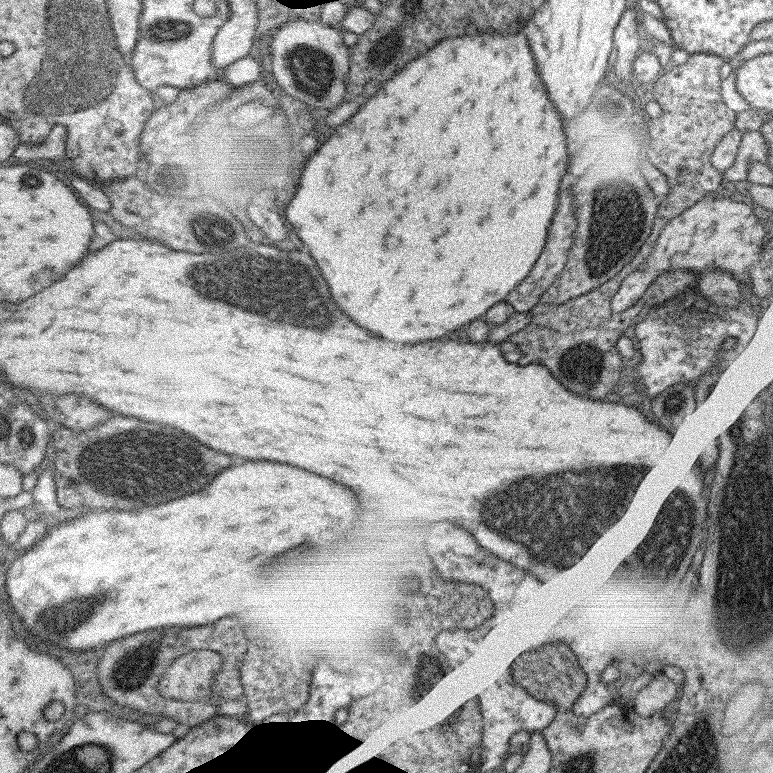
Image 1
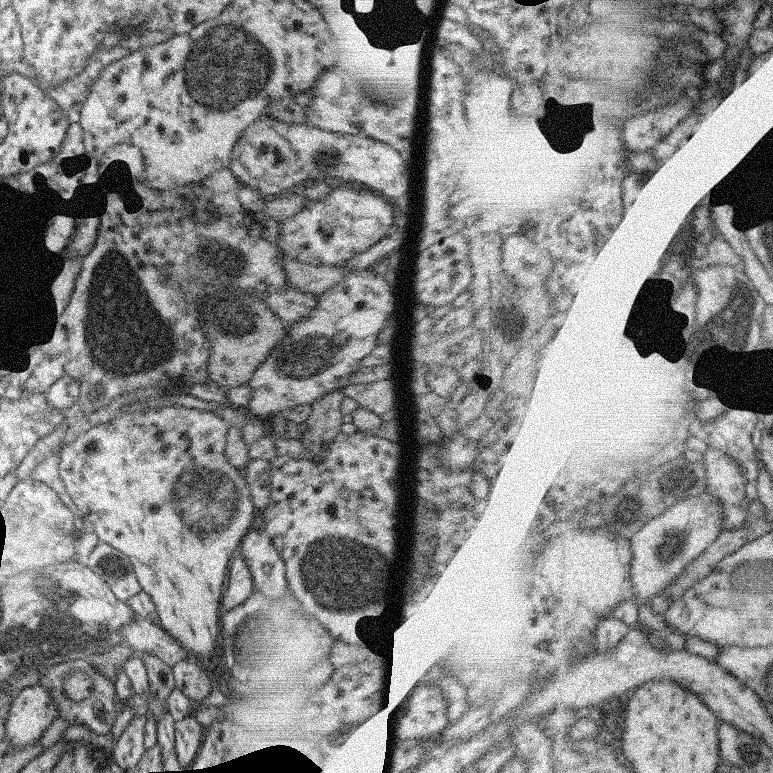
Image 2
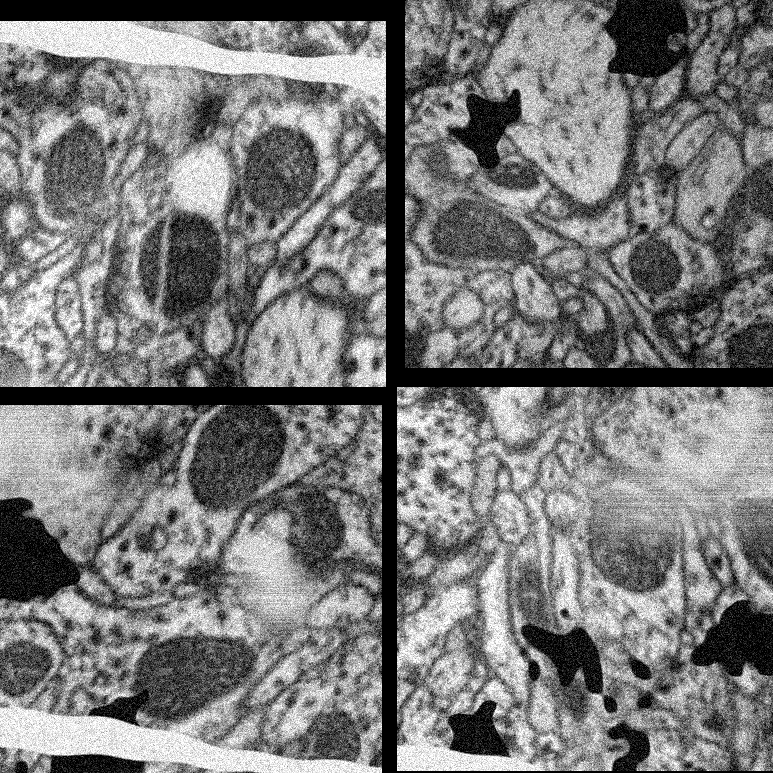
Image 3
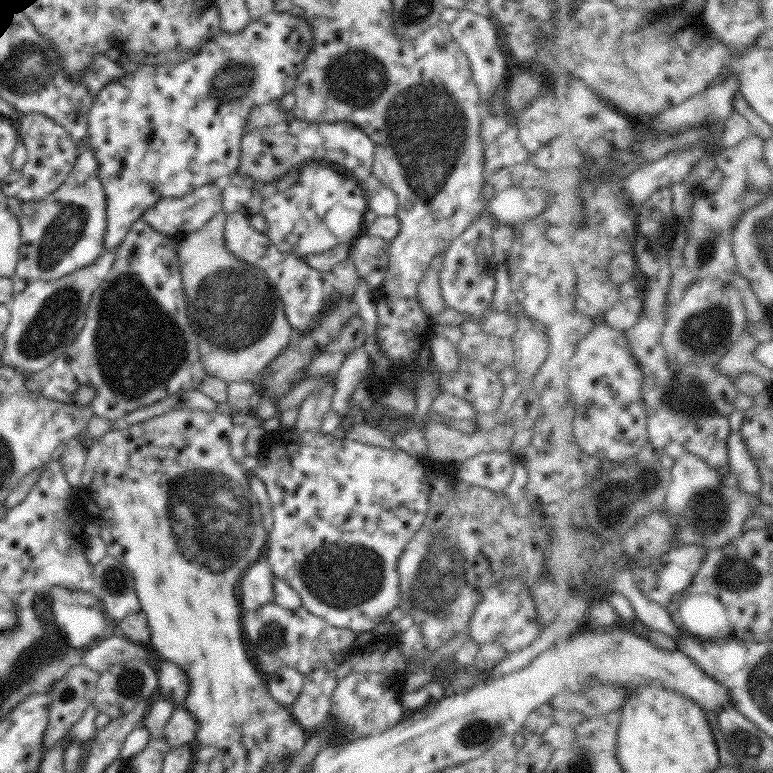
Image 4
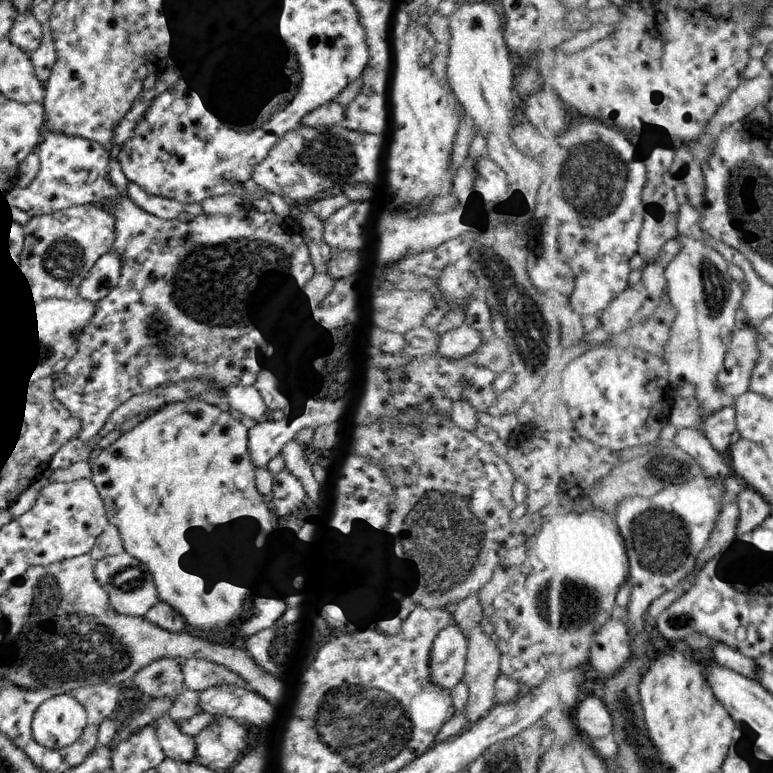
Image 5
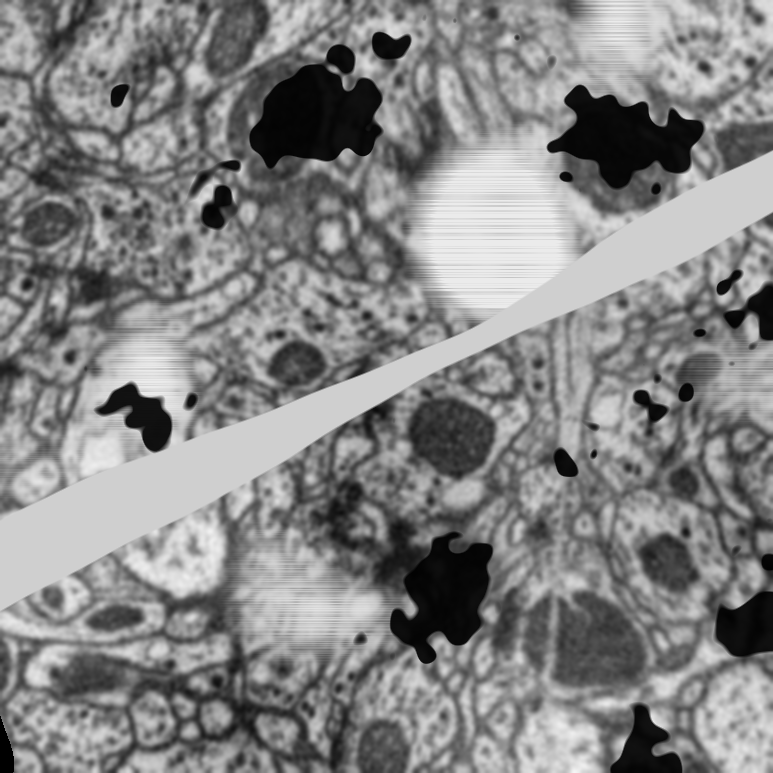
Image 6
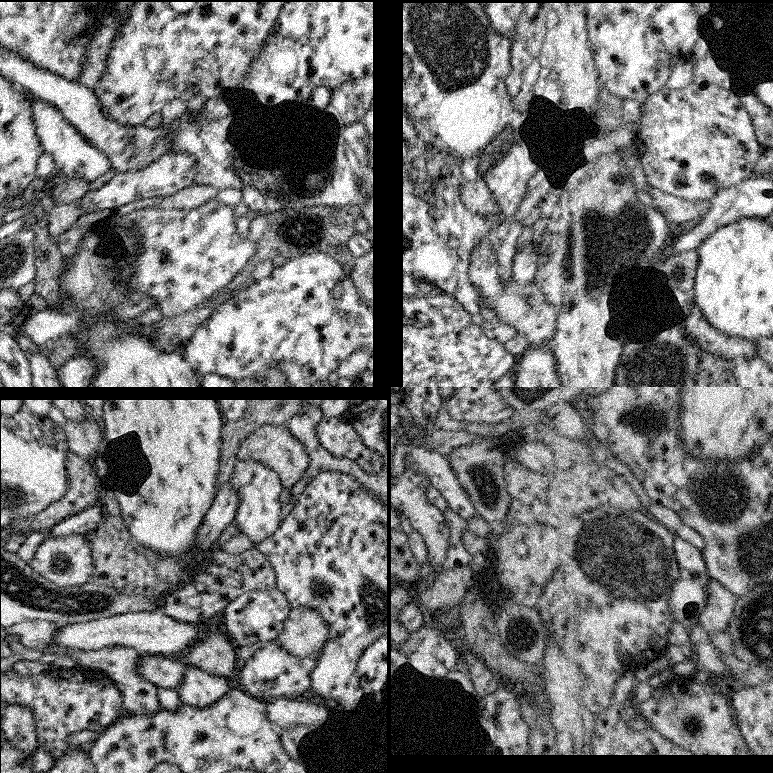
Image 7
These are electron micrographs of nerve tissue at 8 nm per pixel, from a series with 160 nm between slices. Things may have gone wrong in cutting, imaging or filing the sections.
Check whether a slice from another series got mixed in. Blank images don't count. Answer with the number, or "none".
1

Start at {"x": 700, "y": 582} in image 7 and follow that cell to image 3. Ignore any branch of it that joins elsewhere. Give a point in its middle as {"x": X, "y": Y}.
{"x": 702, "y": 585}

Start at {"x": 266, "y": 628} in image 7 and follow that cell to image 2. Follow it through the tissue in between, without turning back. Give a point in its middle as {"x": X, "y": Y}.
{"x": 266, "y": 569}

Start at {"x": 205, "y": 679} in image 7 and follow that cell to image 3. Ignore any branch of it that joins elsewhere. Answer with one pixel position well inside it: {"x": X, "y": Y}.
{"x": 594, "y": 319}

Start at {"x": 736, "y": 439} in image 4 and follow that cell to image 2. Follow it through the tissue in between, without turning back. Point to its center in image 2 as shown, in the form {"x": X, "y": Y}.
{"x": 770, "y": 494}

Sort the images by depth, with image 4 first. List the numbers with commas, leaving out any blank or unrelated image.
4, 2, 5, 3, 6, 7

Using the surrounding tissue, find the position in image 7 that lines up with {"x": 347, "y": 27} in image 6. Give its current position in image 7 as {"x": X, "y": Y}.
{"x": 364, "y": 91}

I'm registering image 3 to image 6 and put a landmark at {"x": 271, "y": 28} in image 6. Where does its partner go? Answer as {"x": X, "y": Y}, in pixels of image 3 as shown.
{"x": 281, "y": 448}

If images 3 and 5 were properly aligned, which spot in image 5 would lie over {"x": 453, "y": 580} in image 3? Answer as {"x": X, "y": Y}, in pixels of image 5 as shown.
{"x": 409, "y": 227}

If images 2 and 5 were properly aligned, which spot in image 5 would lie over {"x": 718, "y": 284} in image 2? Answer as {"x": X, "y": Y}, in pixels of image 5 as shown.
{"x": 691, "y": 280}

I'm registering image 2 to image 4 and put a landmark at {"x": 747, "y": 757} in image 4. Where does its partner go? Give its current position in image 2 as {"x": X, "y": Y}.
{"x": 740, "y": 754}

